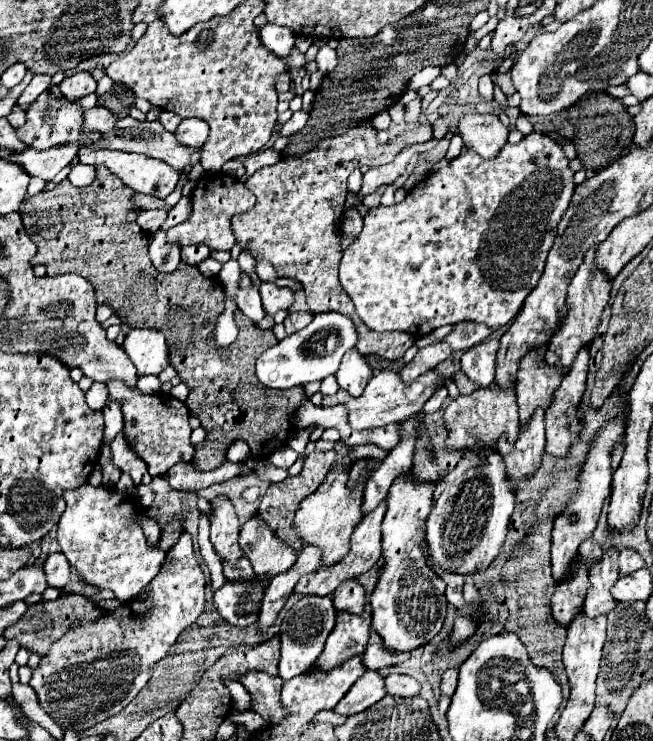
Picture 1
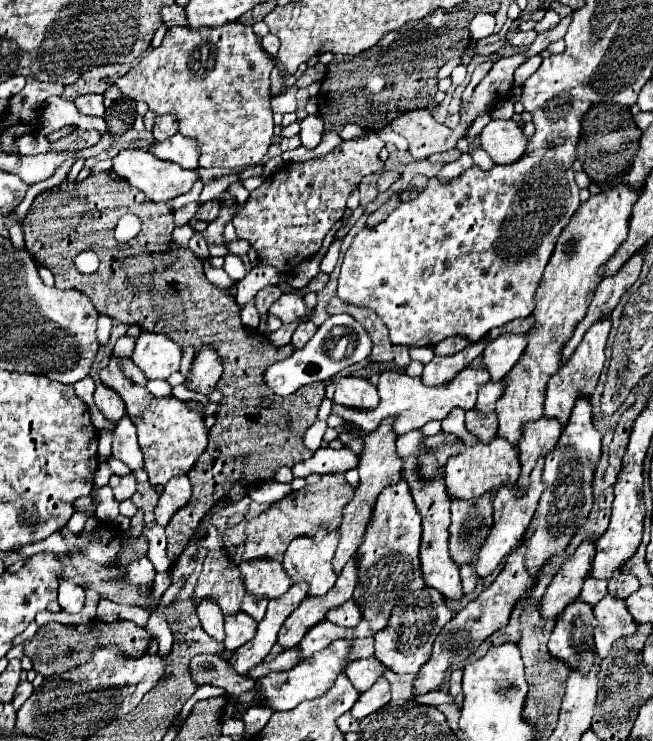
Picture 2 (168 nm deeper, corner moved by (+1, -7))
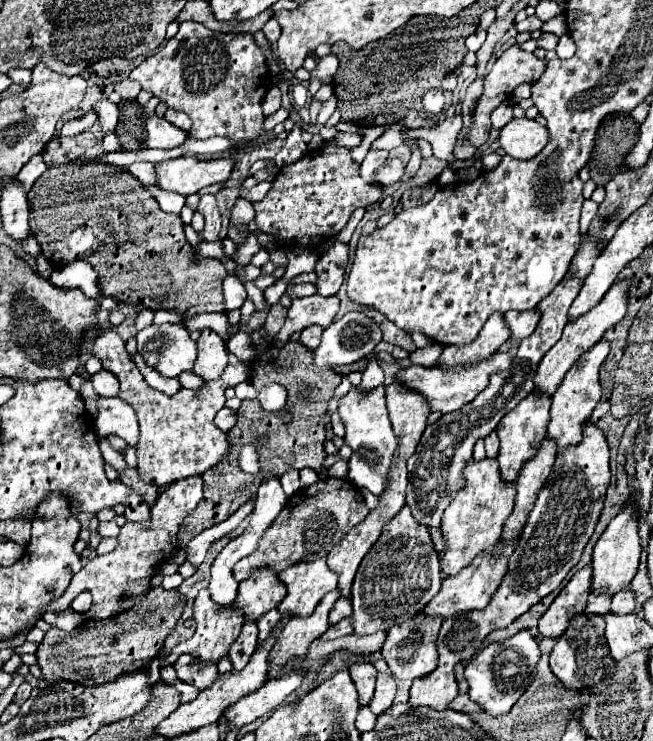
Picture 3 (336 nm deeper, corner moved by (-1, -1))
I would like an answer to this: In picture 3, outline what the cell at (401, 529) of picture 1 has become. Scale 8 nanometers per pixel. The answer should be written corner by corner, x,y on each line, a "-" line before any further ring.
411,618
409,622
401,626
393,626
393,630
387,632
387,640
383,644
383,658
389,664
395,678
401,678
401,680
425,678
437,668
435,640
437,640
439,628
441,628
441,622
417,622
417,618

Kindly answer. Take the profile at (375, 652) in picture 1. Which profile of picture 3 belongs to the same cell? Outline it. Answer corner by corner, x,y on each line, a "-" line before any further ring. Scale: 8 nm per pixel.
357,662
357,664
349,666
349,672
351,672
351,678
359,692
359,704
369,706
373,692
375,692
375,678
377,678
375,666
369,662

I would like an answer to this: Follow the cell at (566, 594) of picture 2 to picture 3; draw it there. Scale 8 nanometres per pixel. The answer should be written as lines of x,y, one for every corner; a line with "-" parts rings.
591,566
575,572
571,582
553,600
549,610
539,620
539,634
545,638
561,638
569,626
569,620
581,614
591,594

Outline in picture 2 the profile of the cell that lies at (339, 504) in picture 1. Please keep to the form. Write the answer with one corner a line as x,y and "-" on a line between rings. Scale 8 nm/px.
339,530
327,532
319,542
311,536
297,536
295,540
291,540
285,552
283,568
293,582
309,582
311,596
323,596
333,588
337,580
337,572
331,564
337,542

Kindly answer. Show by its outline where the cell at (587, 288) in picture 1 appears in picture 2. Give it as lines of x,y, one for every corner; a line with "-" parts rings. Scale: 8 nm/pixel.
607,316
597,320
597,322
593,322
593,326
587,330
587,336
583,336
581,344
575,348
571,358
549,378
549,382
547,382
547,396
545,396
545,416
557,418
565,426
567,418
571,414
571,408
575,404
575,398
579,394
591,396
591,392
593,392
593,388
595,388
595,384
599,380
603,362
605,362
603,348
605,348
609,330
611,330
611,320

